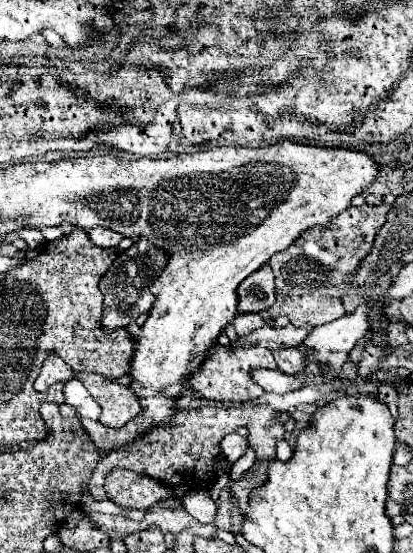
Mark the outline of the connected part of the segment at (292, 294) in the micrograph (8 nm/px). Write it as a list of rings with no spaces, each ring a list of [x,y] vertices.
[[[389,204],[379,206],[353,206],[343,210],[331,222],[331,228],[311,228],[299,238],[295,248],[287,248],[287,252],[279,252],[269,260],[269,266],[275,274],[275,292],[277,302],[269,308],[273,318],[287,316],[293,326],[305,324],[327,324],[345,314],[345,306],[341,294],[351,288],[351,276],[361,266],[363,258],[371,252],[377,232],[387,220]]]

